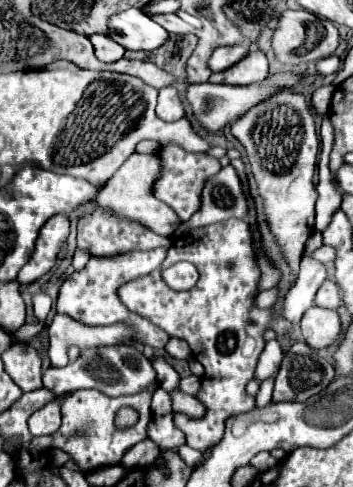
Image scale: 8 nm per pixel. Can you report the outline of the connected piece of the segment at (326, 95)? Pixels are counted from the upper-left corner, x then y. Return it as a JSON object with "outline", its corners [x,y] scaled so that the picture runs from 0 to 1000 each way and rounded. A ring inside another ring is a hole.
{"outline":[[[918,175],[918,179],[907,179],[907,183],[890,187],[890,195],[884,195],[884,216],[890,216],[890,224],[895,224],[907,236],[929,228],[935,207],[941,207],[941,191],[946,191],[946,175]]]}

